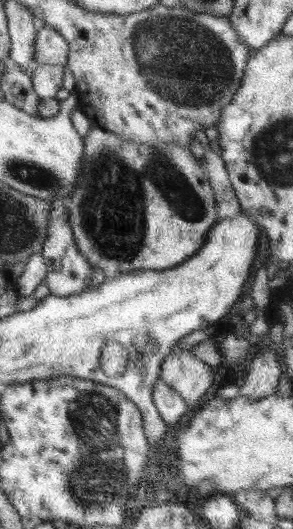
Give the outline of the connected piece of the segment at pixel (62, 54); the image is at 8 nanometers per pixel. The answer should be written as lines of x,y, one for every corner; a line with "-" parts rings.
41,24
35,39
35,64
66,65
68,56
67,41
57,30

